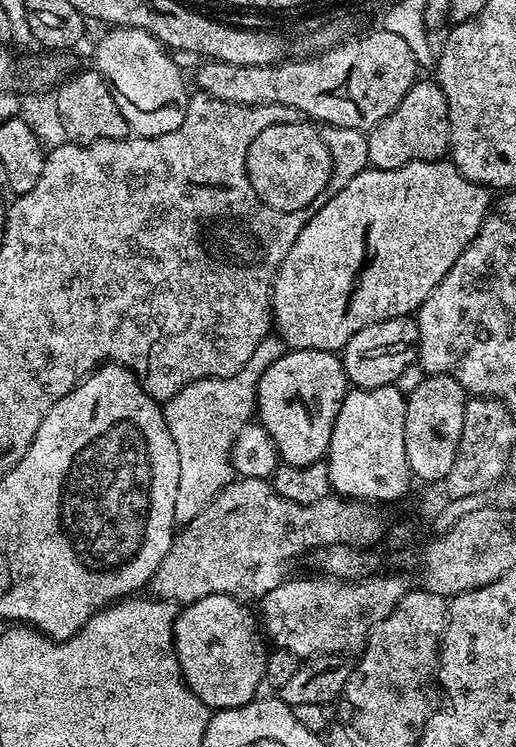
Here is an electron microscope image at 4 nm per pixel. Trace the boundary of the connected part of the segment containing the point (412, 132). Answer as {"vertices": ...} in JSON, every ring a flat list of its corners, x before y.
{"vertices":[[417,79,392,113,386,114,367,133,368,162,371,167,390,170,419,160,440,160,450,152,448,103,435,79]]}

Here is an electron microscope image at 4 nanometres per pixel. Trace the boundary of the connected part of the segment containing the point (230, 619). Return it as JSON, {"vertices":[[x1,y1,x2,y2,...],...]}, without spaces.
{"vertices":[[207,595,185,605,176,616,173,624,173,646,179,660,180,672,187,687,210,710,234,709,246,705,257,697,258,686,265,679,266,650,260,647,260,630,247,609,236,597,228,595]]}

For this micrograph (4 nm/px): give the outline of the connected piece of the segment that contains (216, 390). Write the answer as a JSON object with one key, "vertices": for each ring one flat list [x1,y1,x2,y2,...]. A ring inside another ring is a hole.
{"vertices":[[270,334,258,346,254,358,250,358,250,362,238,370,238,374,227,376,224,380,211,376,209,380,190,382,163,405,166,426,174,438,174,446,178,446,180,477,178,494,174,498,177,521,194,519,217,492,232,483,232,446,242,426,253,419,256,411,256,383,271,364,284,356,285,351,286,345,279,335]]}

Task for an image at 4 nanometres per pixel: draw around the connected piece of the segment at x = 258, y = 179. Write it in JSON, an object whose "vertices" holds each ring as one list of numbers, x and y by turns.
{"vertices":[[301,121,267,123,253,141,248,142,250,150,244,148,244,180,249,179,262,202,279,212,309,209,309,205,327,191,332,173,332,156,323,133,318,128,316,130,315,125]]}

